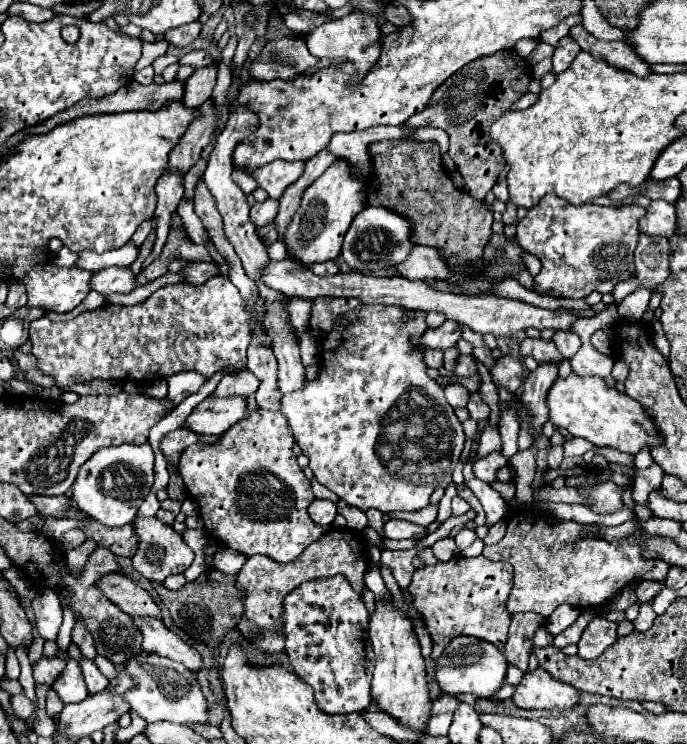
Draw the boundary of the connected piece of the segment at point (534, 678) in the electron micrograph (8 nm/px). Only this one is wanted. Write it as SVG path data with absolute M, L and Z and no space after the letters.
M542 667L526 671L520 685L514 691L514 703L518 707L538 707L538 709L570 709L578 703L578 689L568 683L554 679Z

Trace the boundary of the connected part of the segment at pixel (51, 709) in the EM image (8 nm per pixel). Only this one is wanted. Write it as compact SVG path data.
M50 689L50 691L46 693L46 713L48 713L48 717L54 719L54 715L58 715L62 707L64 707L64 703L62 703L60 697Z

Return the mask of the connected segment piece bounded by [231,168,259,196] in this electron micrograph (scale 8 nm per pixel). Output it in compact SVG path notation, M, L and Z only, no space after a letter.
M233 168L231 178L247 196L259 188L255 179L249 176L243 169Z

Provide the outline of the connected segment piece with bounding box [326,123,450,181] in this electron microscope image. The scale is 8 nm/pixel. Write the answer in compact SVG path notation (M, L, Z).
M406 123L388 127L388 125L376 125L366 131L352 131L352 133L334 133L326 149L334 153L336 157L346 157L356 169L360 169L360 175L364 181L372 177L372 161L368 157L368 143L380 141L380 139L416 139L416 141L436 141L440 145L440 151L446 153L449 149L448 133L434 127L410 127Z

